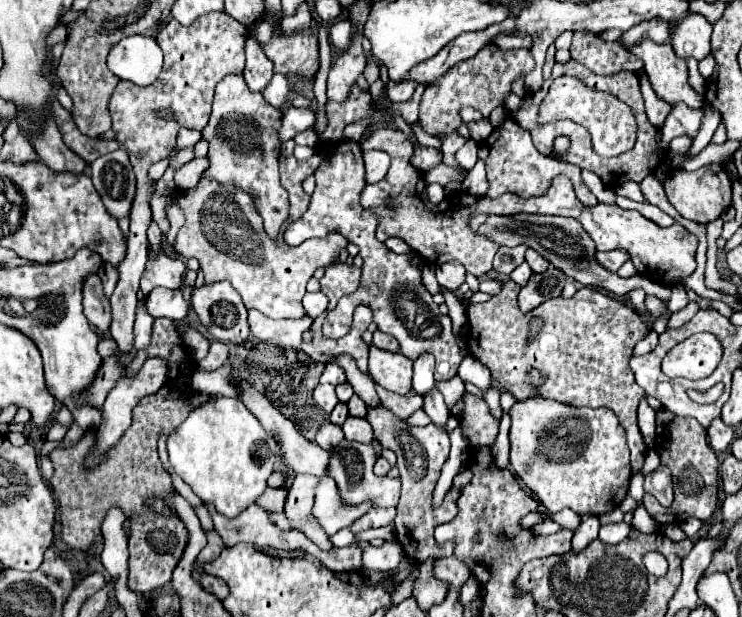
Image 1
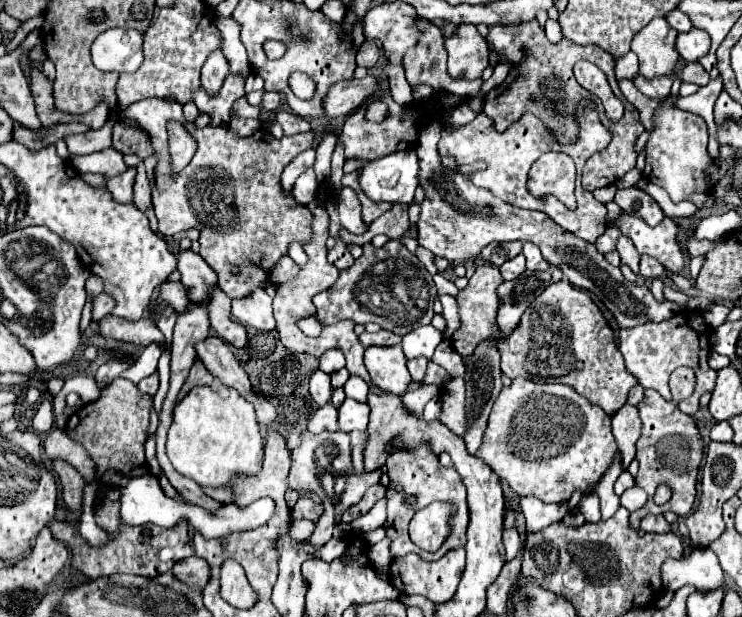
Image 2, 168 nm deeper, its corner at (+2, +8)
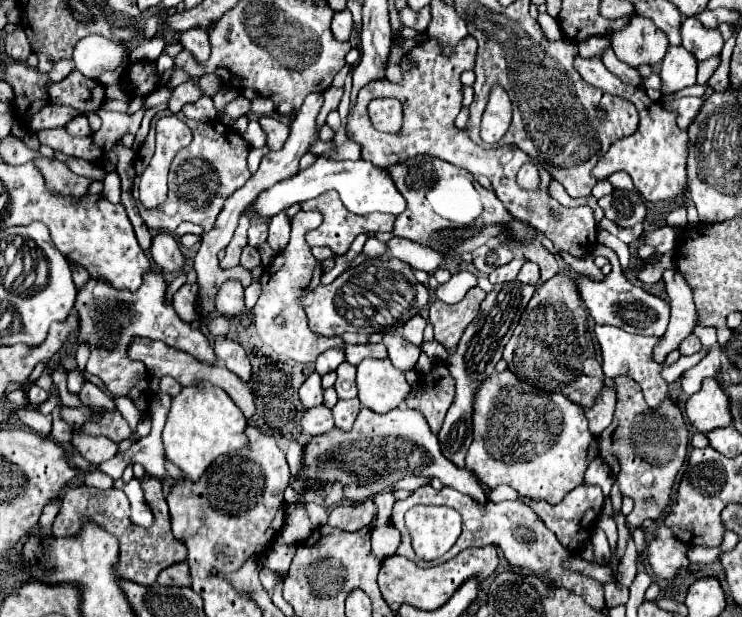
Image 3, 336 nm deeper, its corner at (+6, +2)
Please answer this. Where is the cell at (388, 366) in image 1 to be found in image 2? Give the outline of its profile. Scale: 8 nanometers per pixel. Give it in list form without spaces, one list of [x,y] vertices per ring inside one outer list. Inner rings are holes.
[[[401,345],[365,349],[365,369],[369,371],[373,385],[385,393],[403,395],[413,381],[407,373]]]

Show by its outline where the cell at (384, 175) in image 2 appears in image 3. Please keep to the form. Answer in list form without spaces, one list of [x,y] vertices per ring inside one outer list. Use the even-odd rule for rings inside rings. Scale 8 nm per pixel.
[[[319,157],[309,169],[297,173],[291,179],[279,181],[277,185],[265,189],[257,201],[251,205],[257,211],[257,217],[253,219],[253,225],[249,227],[249,245],[251,247],[259,247],[261,243],[267,241],[267,223],[265,219],[277,215],[279,211],[291,207],[293,203],[301,203],[307,199],[313,199],[329,189],[335,189],[341,195],[343,205],[357,215],[367,215],[367,213],[391,213],[391,215],[399,215],[405,211],[407,201],[403,199],[403,195],[399,193],[399,189],[395,187],[395,181],[391,179],[391,173],[379,165],[373,165],[371,161],[359,159],[359,161],[333,161],[333,159],[323,159]]]

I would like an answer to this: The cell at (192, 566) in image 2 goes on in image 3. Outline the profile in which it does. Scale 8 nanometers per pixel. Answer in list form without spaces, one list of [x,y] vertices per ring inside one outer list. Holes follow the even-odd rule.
[[[177,563],[177,565],[171,565],[167,569],[161,571],[161,575],[157,577],[157,583],[161,585],[175,585],[175,587],[191,587],[191,573],[189,573],[189,567],[187,563]]]

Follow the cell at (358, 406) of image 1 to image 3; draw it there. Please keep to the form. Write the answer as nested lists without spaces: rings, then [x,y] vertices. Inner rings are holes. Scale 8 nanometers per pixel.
[[[347,361],[337,369],[337,381],[335,389],[339,393],[339,399],[355,399],[357,387],[355,387],[355,367]]]

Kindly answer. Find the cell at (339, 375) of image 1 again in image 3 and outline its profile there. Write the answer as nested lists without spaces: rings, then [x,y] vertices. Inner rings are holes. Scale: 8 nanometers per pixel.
[[[327,349],[315,361],[315,371],[319,375],[327,375],[329,371],[337,371],[337,367],[345,361],[345,353],[341,349]]]

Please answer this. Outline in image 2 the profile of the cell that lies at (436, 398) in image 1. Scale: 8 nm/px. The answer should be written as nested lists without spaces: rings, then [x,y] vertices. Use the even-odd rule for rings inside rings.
[[[425,357],[407,359],[407,369],[409,369],[409,373],[417,385],[421,385],[421,381],[423,381],[423,375],[427,371],[427,363],[429,363],[429,359],[425,359]]]

